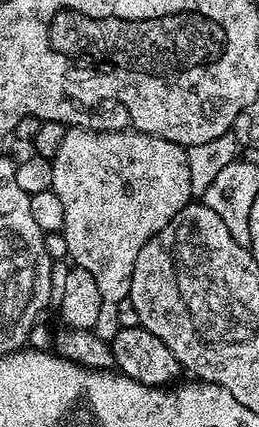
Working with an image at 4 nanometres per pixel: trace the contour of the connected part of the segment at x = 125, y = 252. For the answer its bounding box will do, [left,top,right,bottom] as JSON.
[51,129,191,303]

